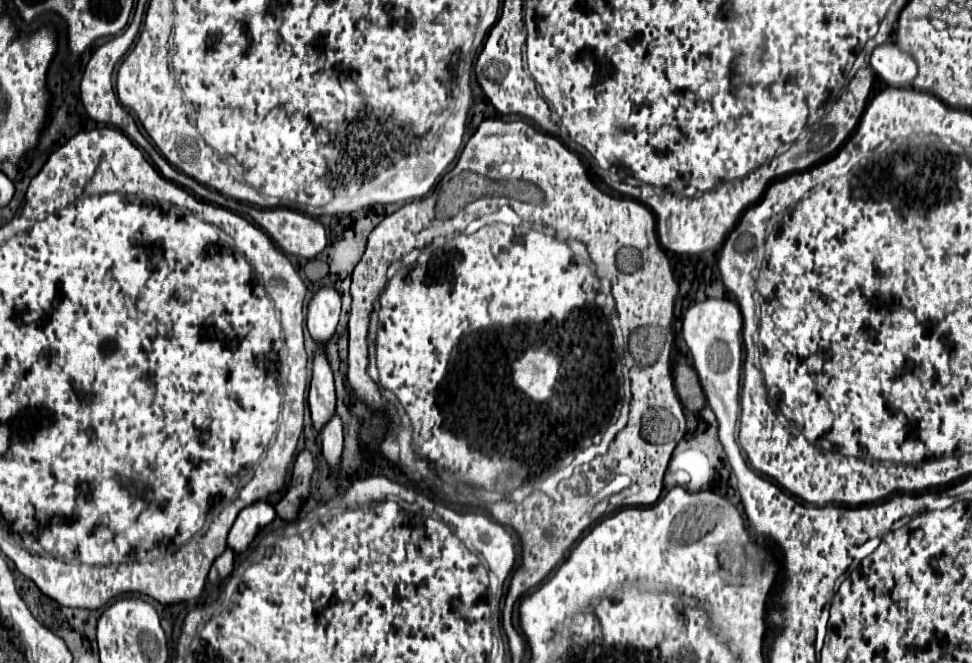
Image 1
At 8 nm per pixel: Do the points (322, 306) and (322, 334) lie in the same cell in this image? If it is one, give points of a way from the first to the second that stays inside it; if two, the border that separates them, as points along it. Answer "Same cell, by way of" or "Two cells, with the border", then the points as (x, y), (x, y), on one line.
Same cell, by way of (320, 320)

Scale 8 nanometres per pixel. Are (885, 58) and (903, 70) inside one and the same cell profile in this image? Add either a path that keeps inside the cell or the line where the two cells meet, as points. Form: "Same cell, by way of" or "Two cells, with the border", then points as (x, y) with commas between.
Same cell, by way of (895, 62)

